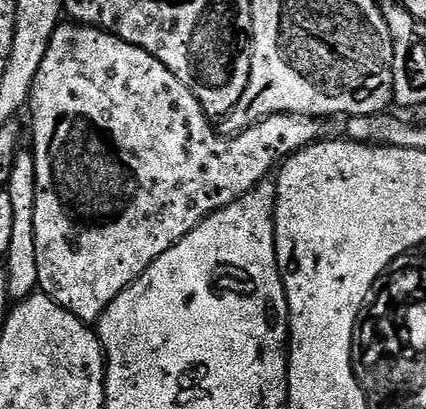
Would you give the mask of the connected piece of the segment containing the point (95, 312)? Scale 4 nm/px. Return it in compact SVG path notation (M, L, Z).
M59 23L56 27L52 43L48 43L44 63L40 63L40 71L36 71L36 79L32 83L28 102L29 113L30 121L34 124L32 152L36 163L36 264L40 270L38 289L56 303L60 303L64 311L72 311L76 319L87 323L97 323L104 315L108 303L112 303L112 299L116 299L120 291L124 291L133 281L140 279L140 275L144 275L144 271L153 261L160 259L160 255L164 255L168 247L180 243L180 239L184 239L184 235L191 233L201 221L208 219L208 215L236 203L236 199L248 195L248 191L252 191L259 181L273 174L276 166L285 162L286 158L299 153L316 141L333 138L337 134L334 132L340 129L339 122L329 117L281 113L248 127L242 133L227 135L216 128L215 122L207 117L196 95L192 95L192 91L188 91L188 87L184 87L184 83L180 83L180 79L176 79L176 75L172 75L172 71L168 71L168 67L164 67L160 59L120 39L115 33L95 29L93 25L77 23Z

